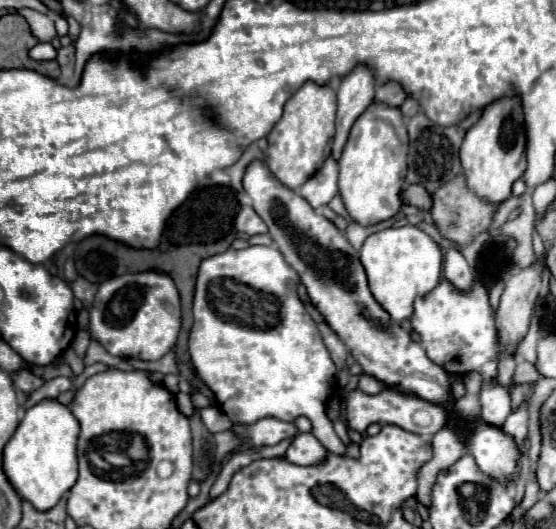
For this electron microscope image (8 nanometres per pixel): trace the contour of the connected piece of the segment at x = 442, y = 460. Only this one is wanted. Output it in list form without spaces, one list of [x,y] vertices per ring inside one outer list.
[[[448,424],[432,436],[432,448],[434,456],[428,464],[424,464],[424,468],[418,474],[418,492],[416,492],[416,500],[426,508],[430,508],[430,492],[432,484],[436,482],[436,476],[444,468],[450,468],[460,456],[468,452],[468,448],[464,448],[464,436],[460,436],[456,428],[448,428]]]

